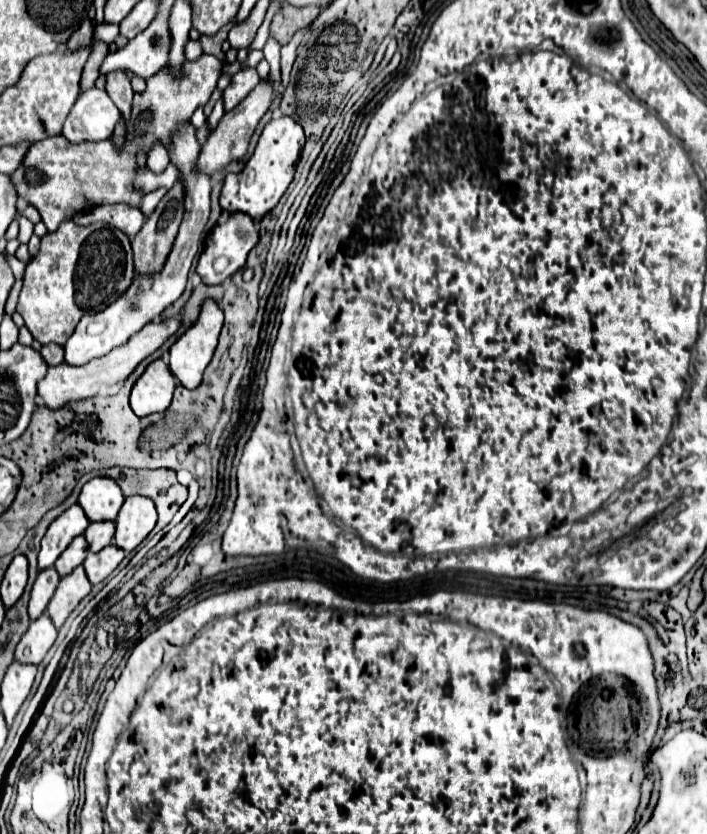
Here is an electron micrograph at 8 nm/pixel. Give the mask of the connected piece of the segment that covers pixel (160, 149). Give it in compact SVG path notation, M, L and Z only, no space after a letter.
M156 142L152 146L152 150L148 152L148 168L154 172L154 174L160 174L166 166L168 166L170 158L168 158L168 150L162 142Z

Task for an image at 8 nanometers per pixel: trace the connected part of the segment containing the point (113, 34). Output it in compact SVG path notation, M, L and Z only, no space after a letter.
M104 22L104 24L98 24L98 26L96 26L96 32L94 32L94 36L110 44L110 42L114 42L114 40L116 40L119 33L119 25L106 24L106 22Z

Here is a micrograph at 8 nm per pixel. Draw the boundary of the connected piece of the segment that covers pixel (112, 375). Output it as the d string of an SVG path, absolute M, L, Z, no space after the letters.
M180 314L172 316L172 318L156 318L154 322L148 322L138 334L134 334L134 338L130 338L126 344L114 348L110 354L106 354L102 358L94 358L84 366L70 366L66 362L62 362L58 366L48 368L42 382L38 382L38 396L42 398L44 406L48 406L50 410L58 410L58 408L64 408L68 402L86 400L86 398L96 396L102 386L112 386L116 382L124 382L138 368L138 364L144 358L154 354L172 334L178 332L180 324L182 324Z

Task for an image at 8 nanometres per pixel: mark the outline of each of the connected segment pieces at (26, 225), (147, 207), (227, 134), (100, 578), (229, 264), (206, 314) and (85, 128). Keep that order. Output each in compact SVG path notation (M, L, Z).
M20 216L18 222L20 222L20 234L18 234L18 240L20 240L22 244L28 244L30 236L34 234L34 224L32 224L28 218L24 218L24 216Z
M158 188L158 190L154 192L154 196L146 196L146 198L142 200L142 212L144 212L144 216L150 216L150 214L154 212L154 208L158 206L158 202L162 200L162 196L164 196L166 192L168 192L166 188Z
M264 78L260 80L260 84L230 112L224 114L224 118L220 120L220 124L216 126L216 130L208 136L206 144L202 146L202 152L200 152L200 158L198 158L198 168L206 174L212 174L216 170L222 170L224 166L228 166L232 160L238 160L246 154L248 150L248 142L250 142L250 136L254 134L260 118L266 114L266 110L270 108L274 100L274 86L272 86L272 78Z
M114 544L106 546L104 550L96 552L96 554L88 554L88 558L84 560L84 570L86 570L86 576L92 584L100 584L104 582L116 568L118 564L124 560L126 552L118 550Z
M222 214L214 230L206 238L204 252L200 254L196 272L202 278L204 284L222 284L226 278L230 278L236 270L240 270L246 264L248 252L256 246L258 242L258 228L254 220L250 220L246 214Z
M206 300L202 306L198 322L192 328L188 328L186 334L182 334L174 342L174 346L170 348L170 372L176 376L176 380L184 388L196 390L202 384L202 374L204 374L206 366L210 364L210 358L214 356L222 322L224 322L224 316L222 316L222 310L218 308L218 304L214 300Z
M86 90L78 96L64 126L62 136L72 142L102 142L114 134L120 110L114 106L106 90Z

